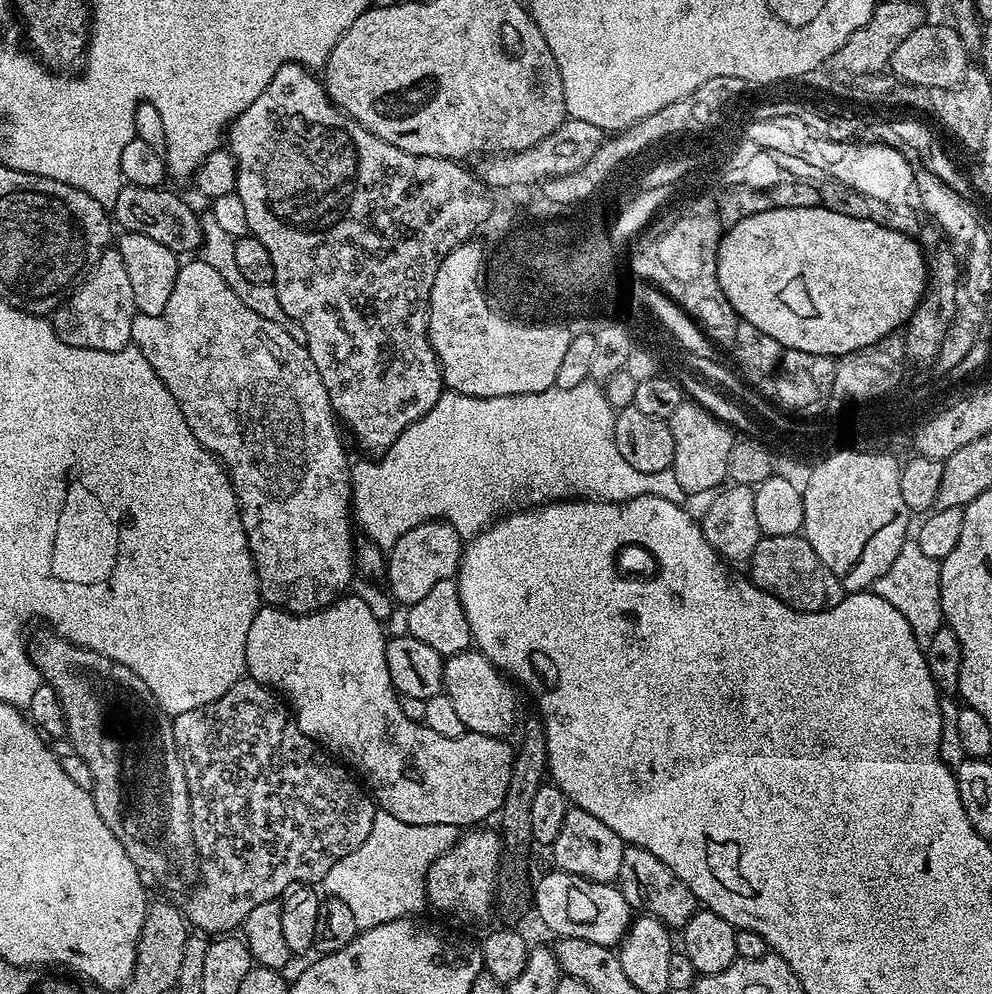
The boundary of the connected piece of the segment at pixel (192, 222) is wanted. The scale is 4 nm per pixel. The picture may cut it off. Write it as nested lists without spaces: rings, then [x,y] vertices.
[[[125,183],[117,194],[111,211],[114,213],[115,223],[123,231],[154,238],[154,242],[162,242],[162,246],[166,246],[171,252],[195,253],[201,246],[201,217],[178,193],[171,192],[168,186],[151,188]]]

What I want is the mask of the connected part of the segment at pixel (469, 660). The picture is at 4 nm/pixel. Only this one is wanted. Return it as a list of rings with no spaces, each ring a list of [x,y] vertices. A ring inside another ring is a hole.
[[[479,650],[459,652],[445,659],[443,695],[454,702],[462,726],[469,732],[507,737],[507,732],[516,724],[515,691],[517,689],[510,683],[509,677],[495,668]]]

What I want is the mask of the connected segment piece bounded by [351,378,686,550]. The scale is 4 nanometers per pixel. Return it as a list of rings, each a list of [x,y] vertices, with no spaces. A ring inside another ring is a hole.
[[[589,379],[586,382],[578,382],[578,386],[570,386],[570,390],[562,390],[558,387],[550,387],[544,392],[534,394],[518,394],[517,396],[495,396],[494,398],[482,398],[481,396],[467,396],[458,394],[451,390],[446,390],[434,402],[434,406],[418,422],[406,426],[402,434],[379,458],[360,458],[351,465],[352,469],[352,506],[355,523],[365,532],[367,539],[371,543],[377,544],[379,548],[390,550],[406,530],[414,530],[414,526],[427,524],[429,520],[447,520],[448,523],[458,530],[461,541],[473,540],[478,533],[489,528],[501,514],[507,513],[519,500],[524,500],[527,496],[548,496],[544,498],[595,498],[601,502],[619,502],[622,500],[633,500],[639,496],[657,496],[666,498],[675,504],[681,503],[685,499],[684,488],[678,482],[678,478],[672,471],[647,472],[646,470],[634,470],[626,458],[622,458],[622,453],[618,450],[618,442],[614,442],[614,422],[616,412],[610,406],[606,398],[603,387],[597,381]]]

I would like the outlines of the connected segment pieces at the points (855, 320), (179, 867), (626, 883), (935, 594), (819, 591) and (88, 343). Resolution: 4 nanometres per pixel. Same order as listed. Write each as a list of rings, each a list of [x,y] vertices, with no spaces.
[[[774,208],[763,211],[759,215],[751,215],[727,229],[721,239],[720,251],[721,283],[728,294],[729,302],[738,309],[738,314],[750,322],[750,326],[758,326],[762,334],[770,334],[775,342],[782,342],[785,350],[792,348],[797,354],[818,354],[839,358],[851,352],[861,352],[866,346],[878,342],[884,336],[893,335],[901,326],[907,325],[908,319],[914,314],[918,302],[924,296],[924,288],[928,284],[928,261],[920,245],[915,239],[902,234],[893,228],[882,226],[870,221],[860,224],[860,220],[844,220],[844,216],[832,216],[832,212],[792,212],[780,213]]]
[[[51,630],[43,631],[27,641],[28,655],[40,671],[43,683],[58,694],[68,743],[74,746],[82,762],[90,766],[92,801],[98,814],[102,814],[102,822],[110,826],[110,834],[122,842],[122,850],[130,854],[130,862],[134,862],[141,873],[149,872],[170,888],[187,889],[198,876],[198,849],[192,837],[190,794],[180,752],[174,742],[172,720],[156,705],[154,694],[150,694],[146,682],[142,682],[134,670],[89,648],[79,648]]]
[[[629,844],[625,847],[618,887],[632,909],[639,909],[641,904],[644,907],[641,909],[647,915],[658,918],[670,930],[683,930],[686,922],[690,922],[698,910],[698,901],[690,886],[686,886],[686,882],[679,880],[666,865],[658,862],[650,850],[642,850],[642,846]]]
[[[909,538],[904,541],[890,570],[882,574],[882,577],[873,584],[872,591],[876,596],[885,598],[890,606],[901,611],[906,622],[910,623],[910,630],[913,631],[919,648],[928,649],[931,639],[944,626],[941,614],[939,561],[927,557],[919,549],[916,540]]]
[[[800,534],[761,535],[746,567],[752,583],[784,604],[789,604],[795,612],[825,612],[841,604],[846,595],[840,579],[828,569],[822,558],[818,558],[818,554],[814,554],[814,546],[810,546],[810,542]]]
[[[110,246],[83,283],[56,309],[51,321],[58,338],[70,346],[117,352],[129,347],[136,315],[134,290],[130,287],[130,277],[126,274],[126,262],[122,262],[119,247]]]

